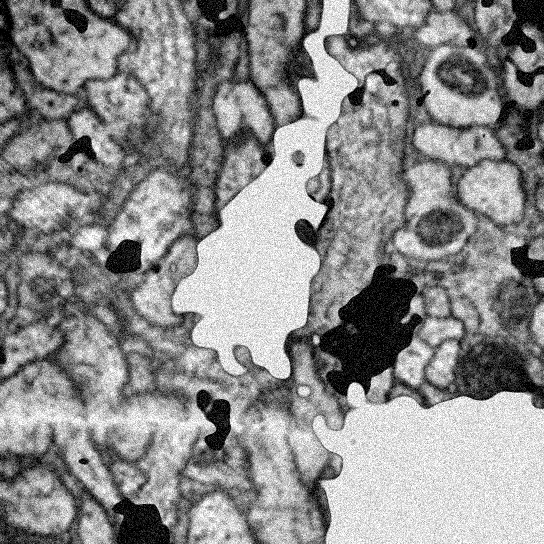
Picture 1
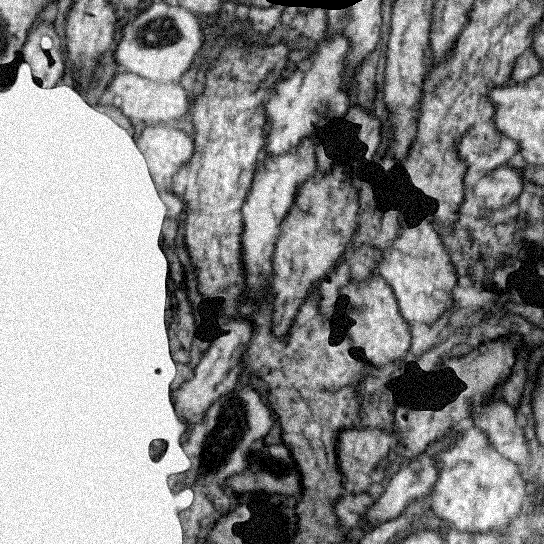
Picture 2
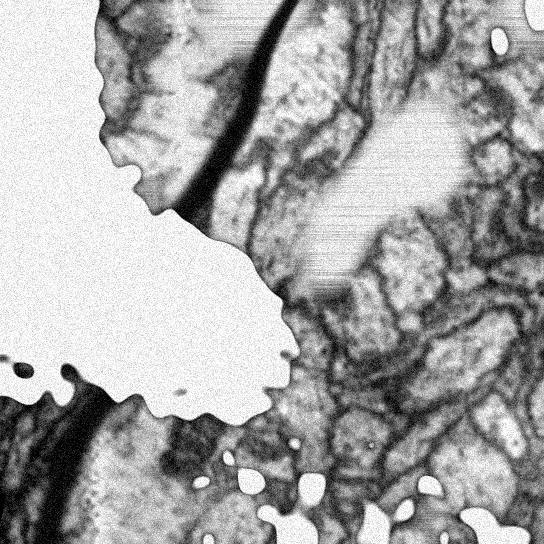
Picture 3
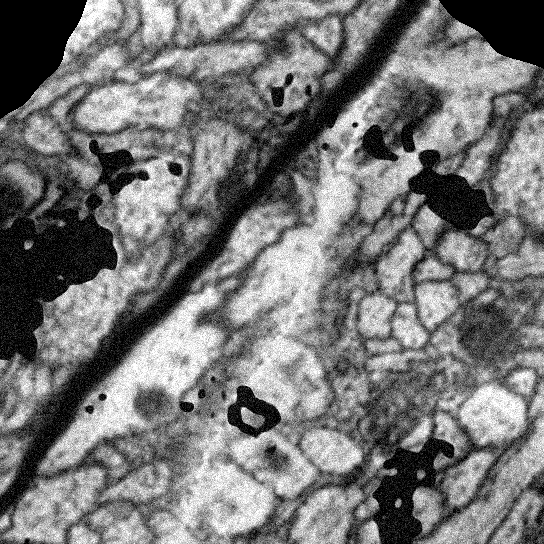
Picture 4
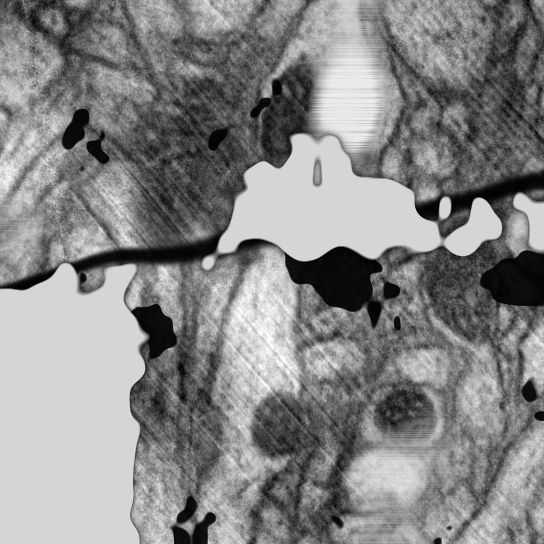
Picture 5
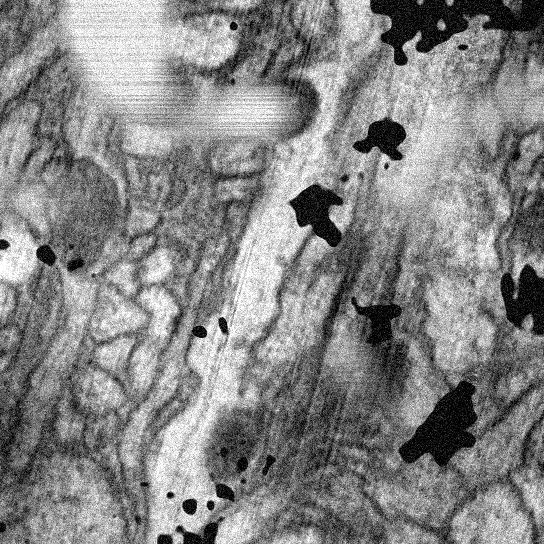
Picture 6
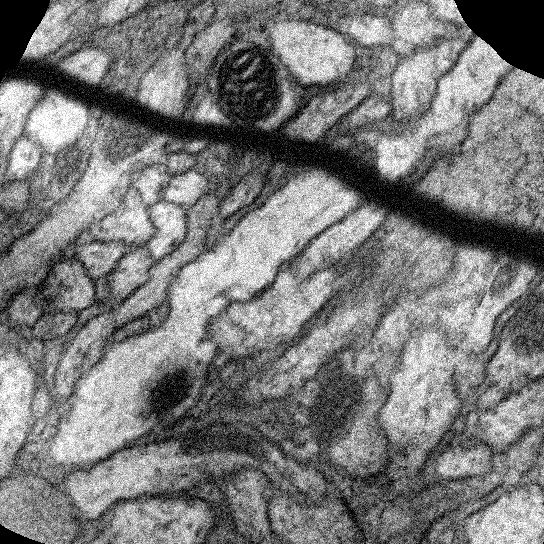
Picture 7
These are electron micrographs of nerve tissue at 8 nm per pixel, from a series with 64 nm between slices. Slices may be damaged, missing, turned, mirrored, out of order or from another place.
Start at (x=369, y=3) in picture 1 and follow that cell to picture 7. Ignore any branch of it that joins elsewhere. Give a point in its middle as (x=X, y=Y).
(x=417, y=26)

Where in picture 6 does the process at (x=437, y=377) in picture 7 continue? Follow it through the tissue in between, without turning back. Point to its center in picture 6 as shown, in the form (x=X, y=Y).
(x=464, y=336)

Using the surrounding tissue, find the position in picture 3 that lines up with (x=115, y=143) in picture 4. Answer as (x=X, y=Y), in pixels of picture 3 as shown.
(x=476, y=302)

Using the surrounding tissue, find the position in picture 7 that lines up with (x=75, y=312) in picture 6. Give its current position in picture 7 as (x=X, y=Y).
(x=87, y=198)

